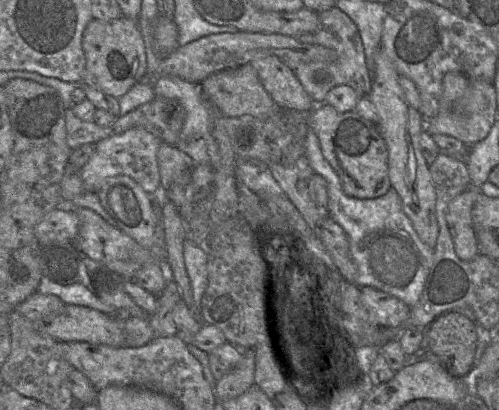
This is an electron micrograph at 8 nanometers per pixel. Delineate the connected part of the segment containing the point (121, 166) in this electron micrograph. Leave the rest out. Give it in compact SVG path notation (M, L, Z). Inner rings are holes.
M136 127L96 143L95 152L82 167L85 190L97 191L112 177L125 175L132 178L147 193L154 193L161 186L158 149L163 142L144 128Z

